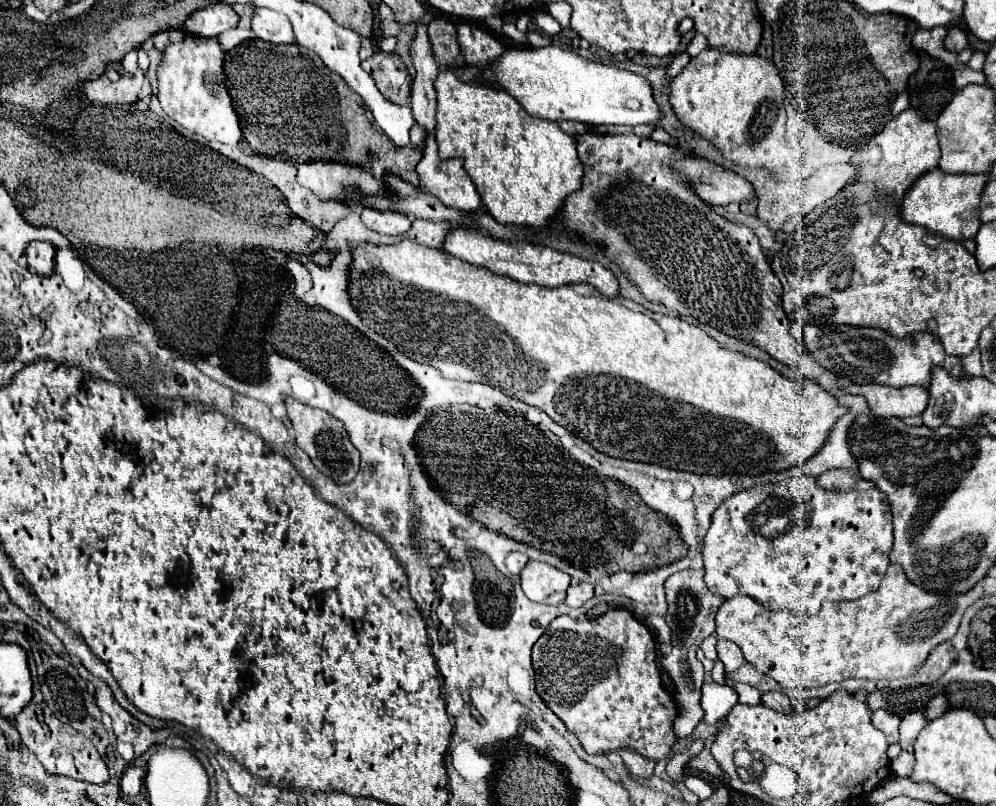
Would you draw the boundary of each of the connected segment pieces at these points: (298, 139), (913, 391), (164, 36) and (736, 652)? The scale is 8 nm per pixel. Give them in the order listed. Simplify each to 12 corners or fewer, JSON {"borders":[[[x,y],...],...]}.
{"borders":[[[262,39],[224,53],[254,153],[336,161],[420,185],[316,53]],[[842,385],[876,417],[912,417],[928,405],[924,387]],[[178,31],[154,35],[156,49],[164,51],[168,43],[180,41]],[[728,639],[718,641],[718,659],[732,673],[748,665],[740,647]]]}

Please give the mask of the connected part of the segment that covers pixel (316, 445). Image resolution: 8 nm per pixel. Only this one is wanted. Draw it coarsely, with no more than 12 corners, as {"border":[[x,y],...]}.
{"border":[[286,399],[296,445],[340,485],[360,455],[326,411]]}

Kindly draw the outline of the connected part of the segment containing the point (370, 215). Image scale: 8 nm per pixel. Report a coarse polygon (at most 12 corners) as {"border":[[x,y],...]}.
{"border":[[362,211],[368,229],[386,235],[400,235],[410,229],[402,213]]}

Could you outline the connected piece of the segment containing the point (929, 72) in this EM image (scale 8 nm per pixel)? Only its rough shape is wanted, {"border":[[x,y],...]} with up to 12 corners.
{"border":[[930,55],[908,81],[910,107],[938,119],[954,69]]}

